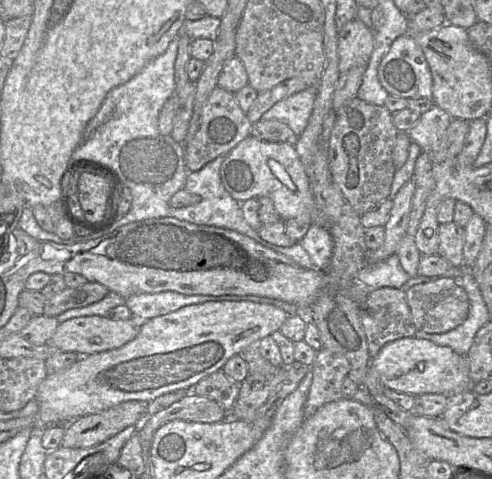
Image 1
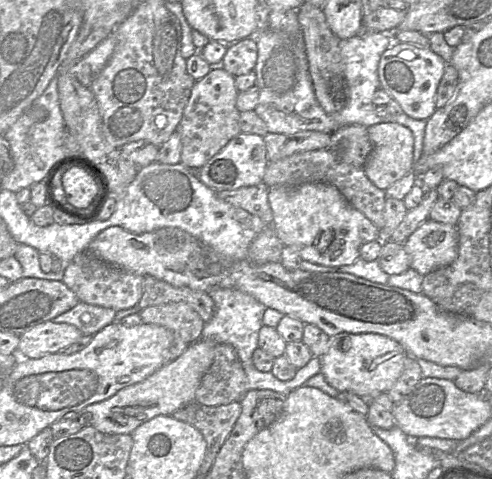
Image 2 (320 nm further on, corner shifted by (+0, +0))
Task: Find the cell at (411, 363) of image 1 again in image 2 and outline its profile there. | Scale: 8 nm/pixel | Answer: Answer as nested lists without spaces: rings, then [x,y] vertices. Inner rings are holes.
[[[340,333],[330,337],[329,348],[320,357],[321,373],[328,384],[339,392],[347,391],[359,397],[369,397],[380,392],[388,393],[401,376],[407,356],[405,349],[398,342],[387,336],[374,333]]]

